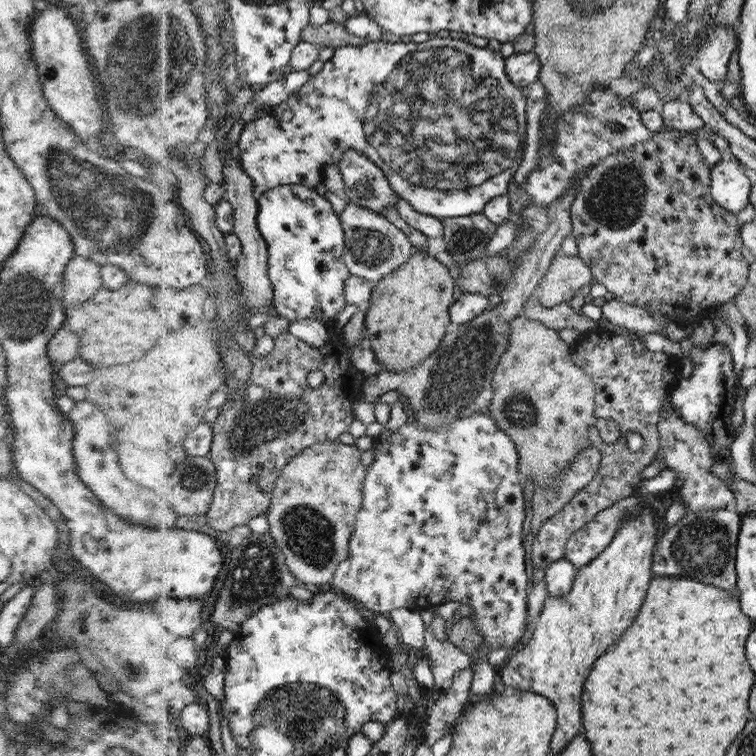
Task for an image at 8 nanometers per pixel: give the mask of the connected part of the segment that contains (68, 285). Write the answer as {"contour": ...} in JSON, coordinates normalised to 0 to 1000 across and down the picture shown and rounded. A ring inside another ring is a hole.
{"contour":[[[99,333],[85,356],[83,406],[89,409],[95,402],[119,397],[135,378],[134,351]]]}

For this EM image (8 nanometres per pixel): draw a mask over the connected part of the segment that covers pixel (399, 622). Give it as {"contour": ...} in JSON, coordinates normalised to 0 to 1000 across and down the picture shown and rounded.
{"contour":[[[530,804],[520,807],[516,813],[528,835],[526,840],[533,857],[563,856],[562,837],[565,828],[552,807]]]}

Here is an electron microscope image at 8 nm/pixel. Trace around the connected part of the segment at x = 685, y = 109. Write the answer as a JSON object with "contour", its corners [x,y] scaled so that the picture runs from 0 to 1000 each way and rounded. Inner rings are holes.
{"contour":[[[881,132],[881,135],[874,136],[872,146],[877,153],[877,161],[890,171],[919,175],[933,165],[927,152],[907,132]]]}

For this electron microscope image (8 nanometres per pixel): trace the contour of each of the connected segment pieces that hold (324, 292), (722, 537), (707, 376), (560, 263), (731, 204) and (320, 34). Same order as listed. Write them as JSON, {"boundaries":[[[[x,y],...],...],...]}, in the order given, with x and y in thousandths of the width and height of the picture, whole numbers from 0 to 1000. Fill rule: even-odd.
{"boundaries":[[[[384,243],[354,251],[343,261],[343,269],[343,298],[356,320],[356,364],[364,385],[362,403],[366,413],[382,426],[417,421],[442,427],[462,402],[458,378],[467,364],[456,343],[459,312],[452,287],[444,283],[444,275],[434,262],[422,257],[417,249],[401,243]]],[[[962,672],[907,680],[889,698],[884,698],[870,716],[869,730],[865,733],[865,762],[905,763],[968,780],[971,772],[975,772],[971,735],[980,698],[979,683],[974,677],[963,677]]],[[[943,454],[933,463],[905,463],[903,471],[915,475],[918,488],[910,500],[899,500],[886,520],[886,533],[893,536],[893,542],[905,553],[907,561],[917,561],[933,574],[933,581],[940,587],[944,601],[955,601],[971,583],[971,563],[966,553],[971,542],[976,497],[968,487],[966,458]]],[[[737,335],[710,380],[712,405],[726,409],[750,401],[780,370],[783,354],[766,339]]],[[[976,210],[958,212],[942,220],[940,257],[950,270],[974,283],[989,270],[992,238]]],[[[440,26],[423,36],[410,33],[409,37],[402,38],[399,52],[403,56],[418,57],[423,62],[438,62],[443,66],[452,61],[481,62],[488,58],[484,50],[463,44],[456,30],[446,32]]]]}

